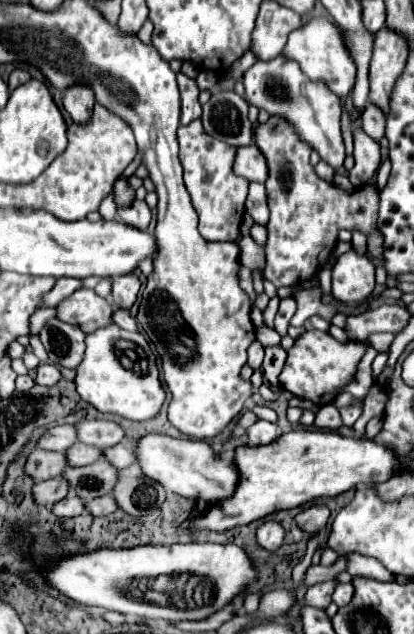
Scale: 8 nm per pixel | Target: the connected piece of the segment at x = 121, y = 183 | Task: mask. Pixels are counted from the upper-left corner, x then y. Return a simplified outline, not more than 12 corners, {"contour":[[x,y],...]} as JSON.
{"contour":[[118,177],[112,193],[116,207],[126,207],[134,201],[136,191],[128,179]]}

